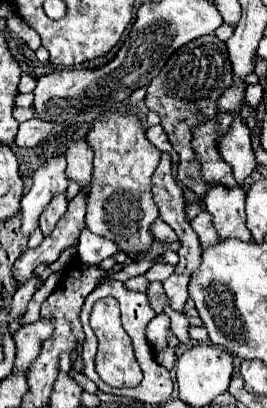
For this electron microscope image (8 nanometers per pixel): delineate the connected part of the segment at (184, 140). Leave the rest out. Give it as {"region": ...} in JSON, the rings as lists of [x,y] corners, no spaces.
{"region":[[[204,35],[182,45],[168,59],[168,65],[160,71],[156,79],[152,79],[152,83],[146,89],[146,99],[144,99],[146,107],[150,111],[156,111],[162,119],[166,119],[160,125],[166,131],[168,141],[180,155],[176,179],[190,191],[194,191],[200,201],[206,197],[206,183],[202,183],[200,167],[198,161],[194,159],[194,149],[190,145],[192,127],[196,127],[196,123],[210,119],[216,113],[218,97],[230,87],[230,83],[232,83],[232,63],[228,59],[226,43],[220,41],[216,35]]]}

